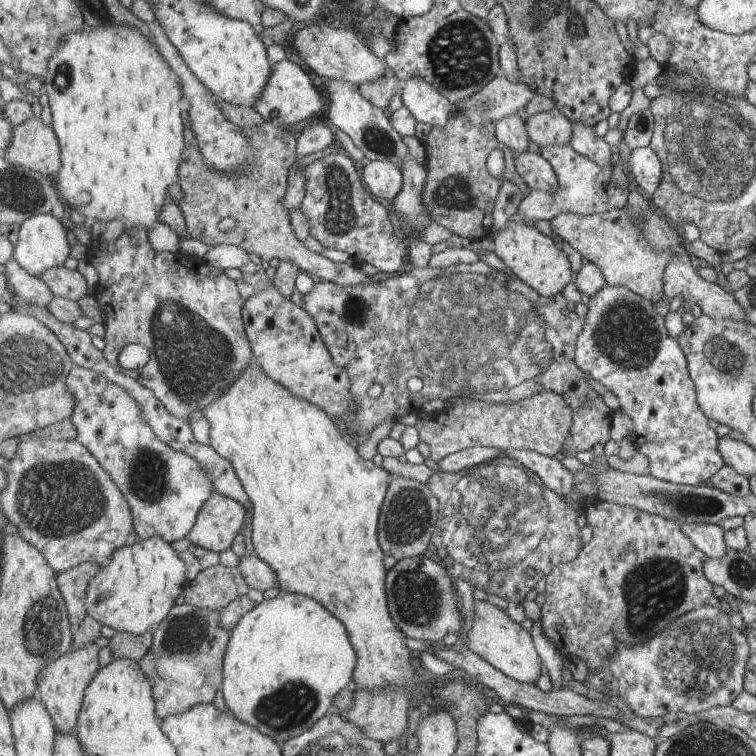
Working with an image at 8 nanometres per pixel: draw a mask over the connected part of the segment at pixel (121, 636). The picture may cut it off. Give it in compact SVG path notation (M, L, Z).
M149 629L143 634L132 632L119 632L109 640L109 647L113 652L113 658L131 657L140 662L148 654L154 641L154 629Z

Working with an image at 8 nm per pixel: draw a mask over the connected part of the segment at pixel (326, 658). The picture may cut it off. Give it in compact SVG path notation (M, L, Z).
M280 592L274 598L261 601L232 630L224 658L222 696L227 708L241 720L253 724L285 747L332 712L336 696L354 680L357 663L356 649L341 619L307 595Z

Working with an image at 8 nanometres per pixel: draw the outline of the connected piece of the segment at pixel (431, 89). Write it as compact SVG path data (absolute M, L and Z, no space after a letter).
M411 77L403 87L401 98L419 122L431 127L444 127L454 107L451 101L427 79Z

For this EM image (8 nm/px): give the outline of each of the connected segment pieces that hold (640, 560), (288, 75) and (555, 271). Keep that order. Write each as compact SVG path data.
M600 500L597 504L590 504L586 508L585 513L589 525L593 528L592 538L582 546L575 560L559 564L546 577L546 600L542 606L541 622L544 633L556 644L565 660L577 656L586 664L588 672L598 672L608 661L608 656L612 655L613 651L616 651L617 641L644 643L646 640L653 638L653 636L659 635L661 631L667 630L669 626L674 625L679 620L677 616L680 617L681 614L687 614L687 612L695 610L700 605L717 606L717 598L711 593L713 585L703 573L703 562L707 556L700 549L697 549L692 541L680 531L677 522L669 520L664 516L632 507L631 505L623 506L613 502L613 500Z
M282 60L272 65L272 75L266 84L260 100L255 101L254 107L261 113L266 121L272 121L281 126L295 126L299 122L307 122L318 116L322 118L325 112L325 100L319 90L313 86L311 76L295 62Z
M520 220L509 221L506 227L495 235L492 250L506 266L521 277L521 280L531 288L536 288L543 296L555 296L569 282L575 280L572 261L568 254L563 249L559 250L555 240L543 234L534 225Z

